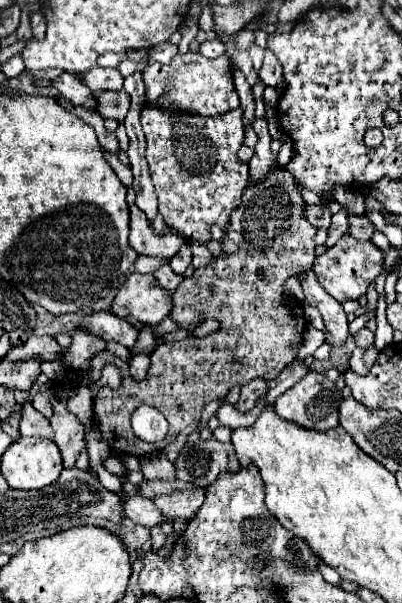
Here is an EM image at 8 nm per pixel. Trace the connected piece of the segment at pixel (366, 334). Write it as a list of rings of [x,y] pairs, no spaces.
[[[361,328],[361,330],[355,334],[355,344],[361,346],[361,348],[371,346],[373,340],[375,340],[375,336],[373,336],[373,332],[371,332],[369,328]]]

